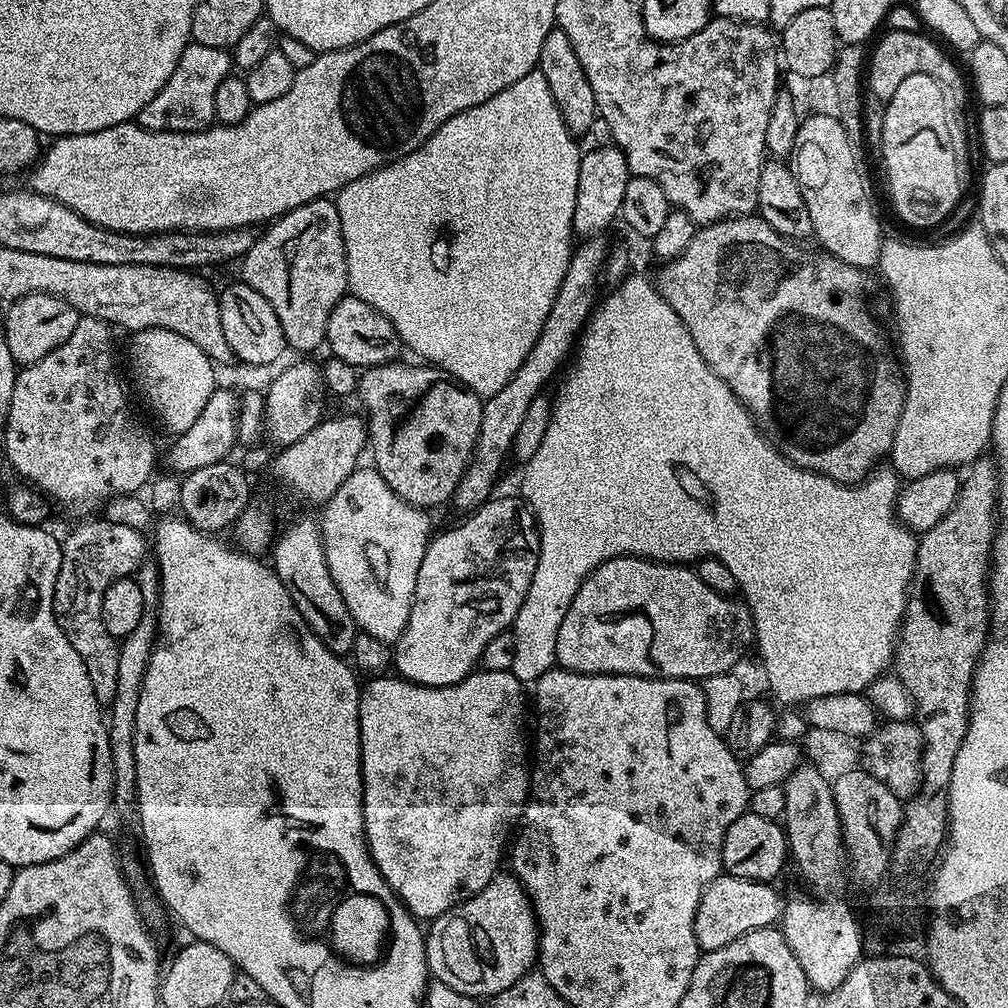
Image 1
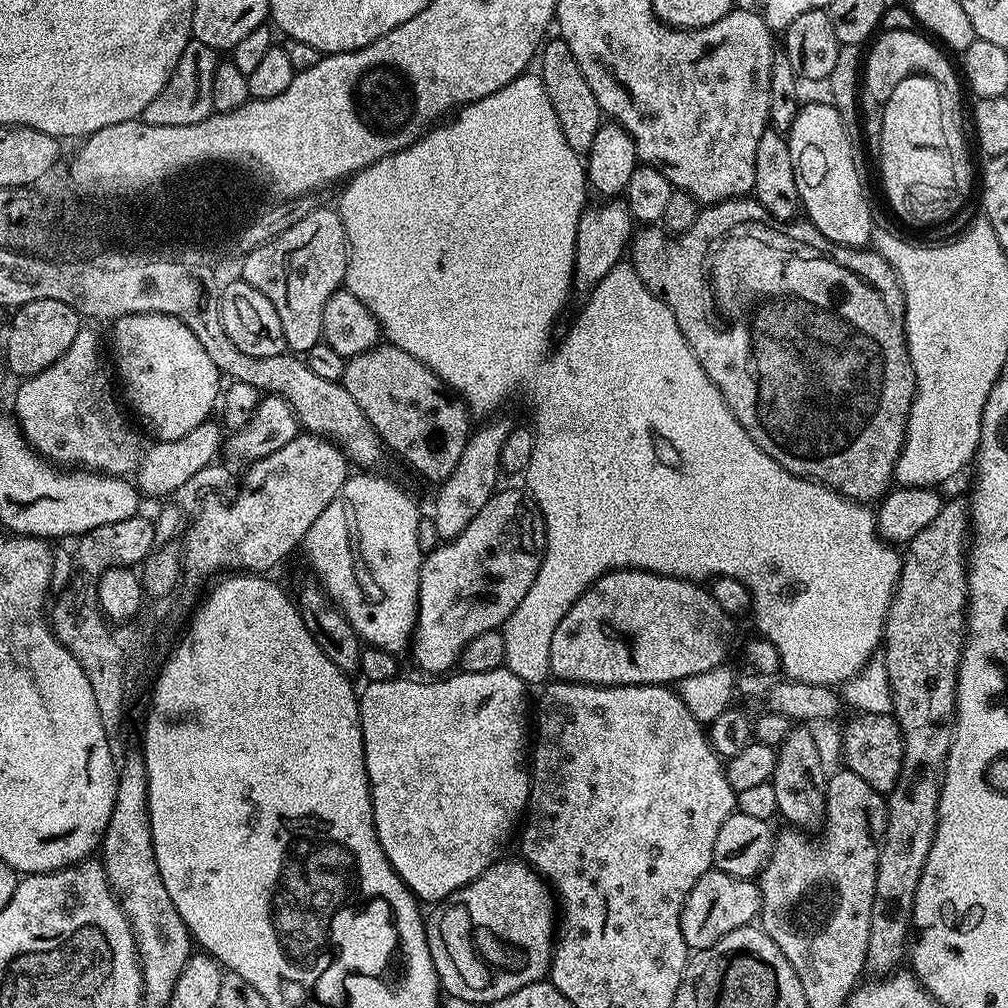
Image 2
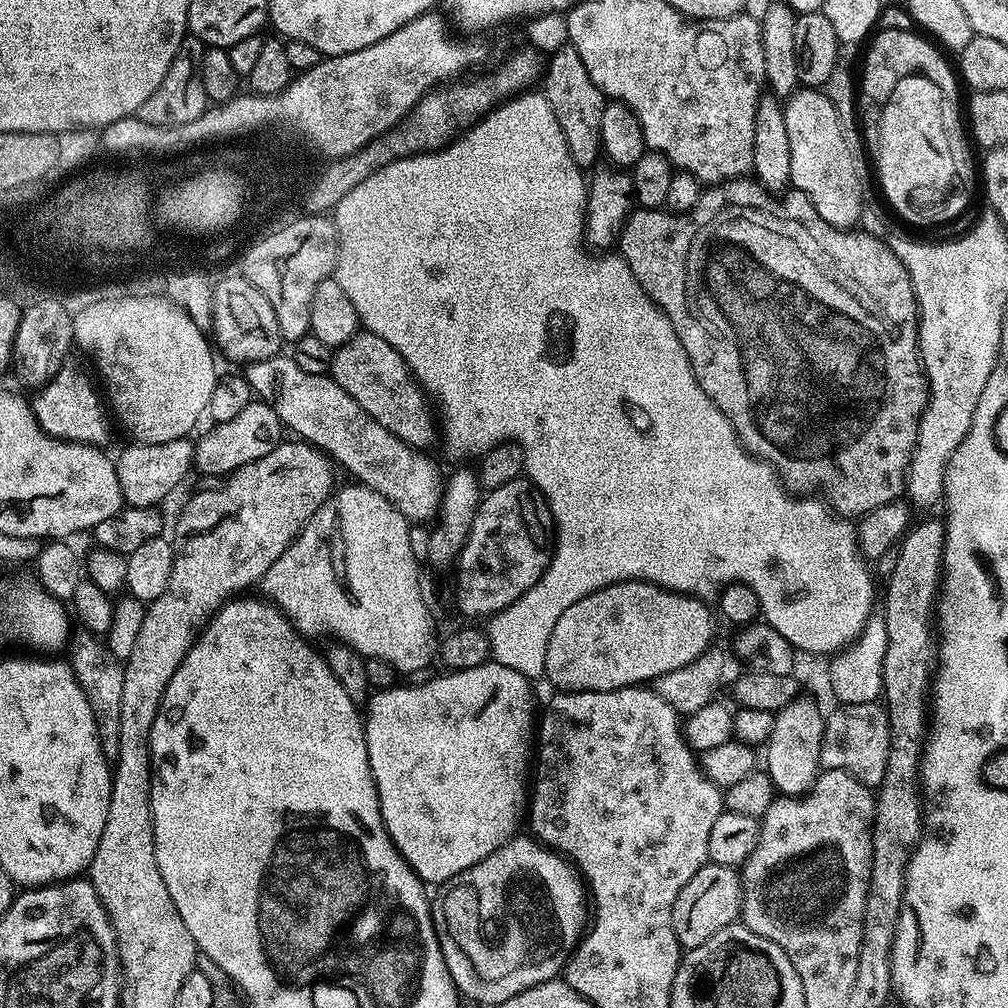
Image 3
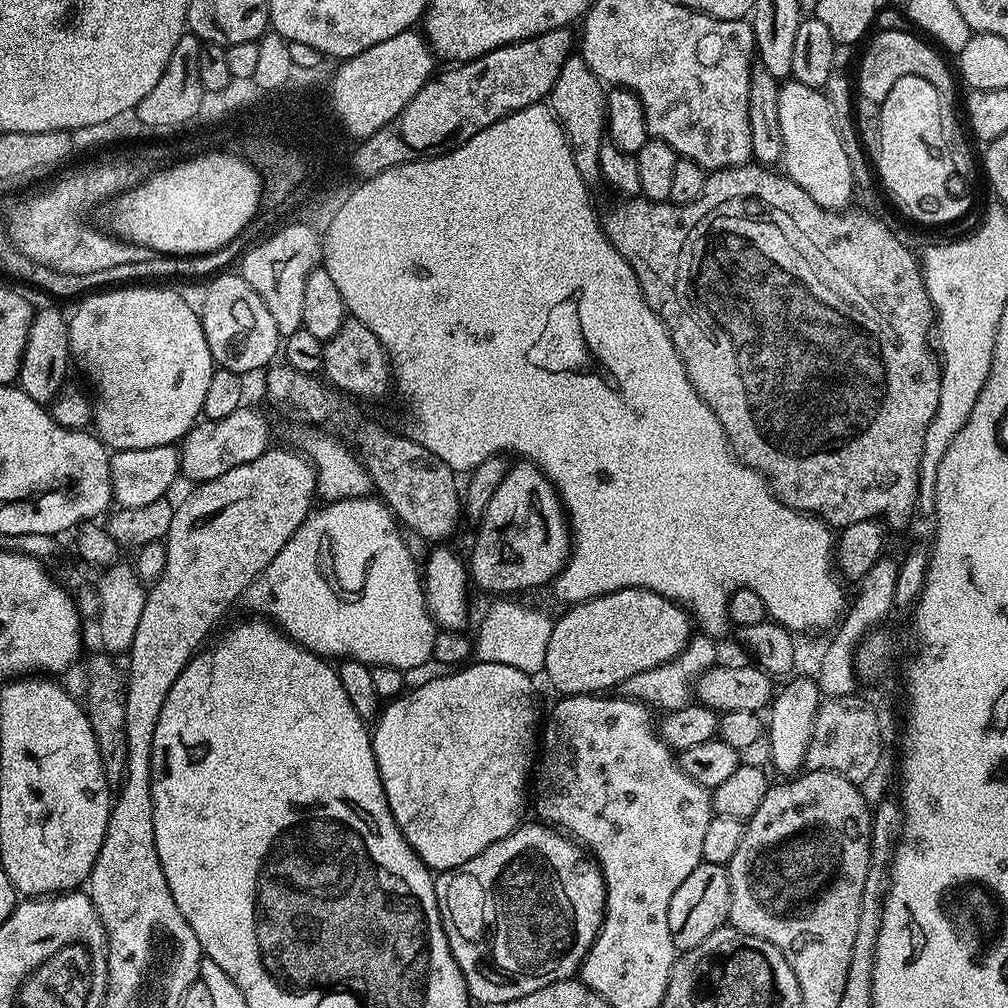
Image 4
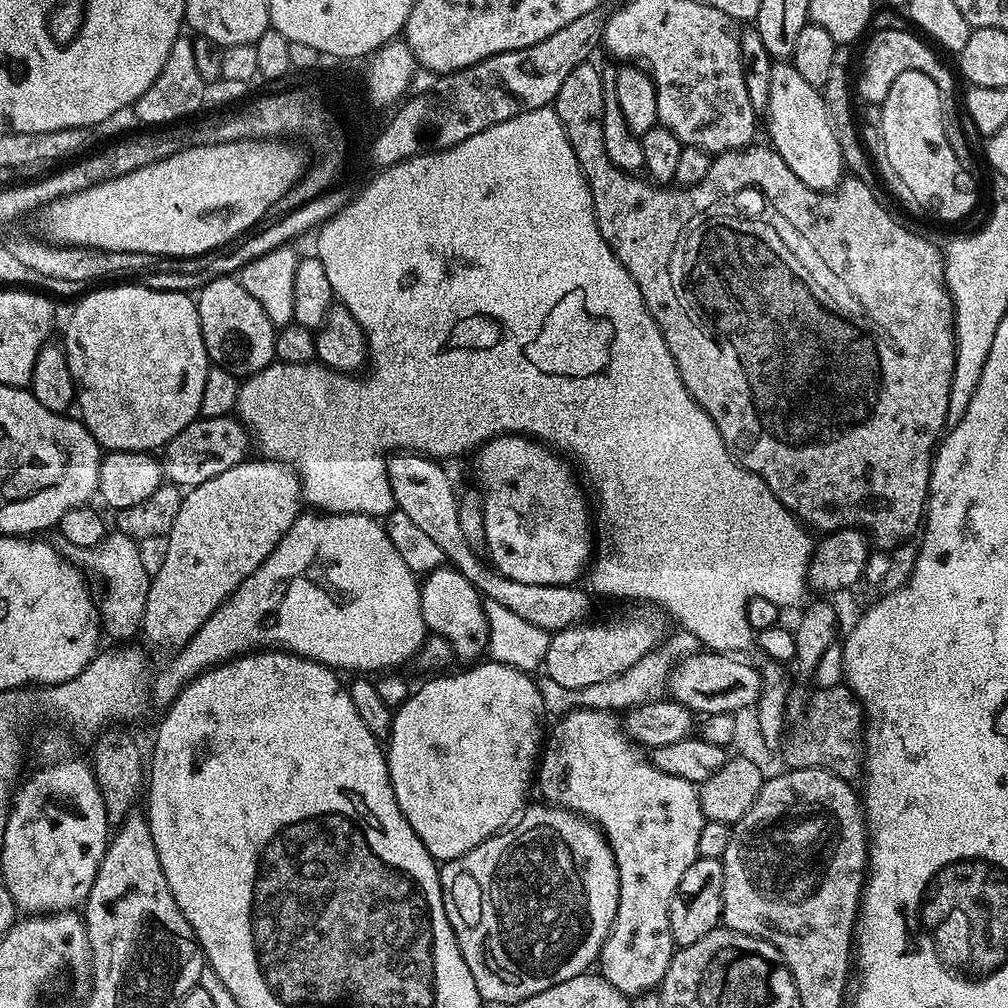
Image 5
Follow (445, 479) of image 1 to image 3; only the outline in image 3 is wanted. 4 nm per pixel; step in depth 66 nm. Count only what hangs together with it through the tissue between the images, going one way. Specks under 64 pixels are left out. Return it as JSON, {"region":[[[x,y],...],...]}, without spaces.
{"region":[[[361,330],[347,343],[335,349],[330,375],[338,386],[342,386],[342,389],[374,418],[375,422],[381,423],[401,442],[419,450],[428,450],[435,442],[436,432],[438,436],[438,416],[429,397],[419,380],[408,369],[402,354],[398,354],[398,350],[390,346],[390,342],[378,338],[378,334]]]}

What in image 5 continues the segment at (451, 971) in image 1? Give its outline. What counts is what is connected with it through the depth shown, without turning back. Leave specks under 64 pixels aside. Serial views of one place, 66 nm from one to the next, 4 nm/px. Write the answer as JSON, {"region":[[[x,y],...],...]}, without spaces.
{"region":[[[539,803],[525,807],[511,826],[440,868],[446,918],[484,1002],[519,1002],[589,971],[597,963],[618,910],[618,866],[604,833],[569,808]]]}

